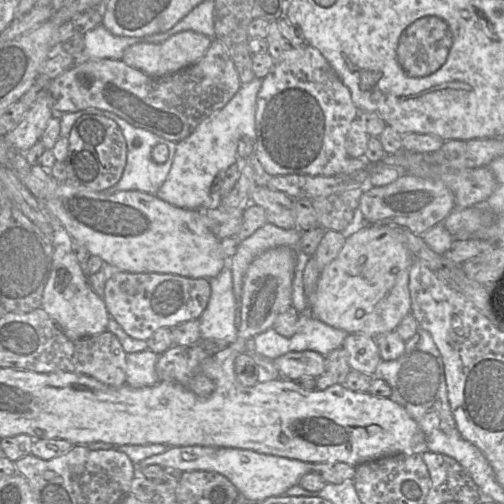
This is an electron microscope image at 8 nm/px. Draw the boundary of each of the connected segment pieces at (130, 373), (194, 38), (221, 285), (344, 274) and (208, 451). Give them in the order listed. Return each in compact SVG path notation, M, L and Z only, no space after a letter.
M148 350L126 355L126 384L131 388L153 386L159 382L155 366L159 355Z
M182 31L162 43L132 45L125 49L121 60L151 78L160 78L177 73L198 62L206 54L212 40L210 37L194 31Z
M229 262L217 276L208 281L210 298L198 318L201 341L209 343L213 348L224 348L236 340L238 332L235 326L236 299Z
M365 224L348 234L337 257L320 273L316 290L309 298L309 309L313 318L349 334L362 333L370 337L394 331L401 320L411 312L409 291L409 269L414 260L403 244L403 227L398 225Z
M207 446L169 447L164 453L142 460L138 465L141 470L150 465L174 468L182 472L208 471L225 476L249 502L261 502L269 497L282 496L300 478L311 472L312 463L275 455L267 455L253 450Z

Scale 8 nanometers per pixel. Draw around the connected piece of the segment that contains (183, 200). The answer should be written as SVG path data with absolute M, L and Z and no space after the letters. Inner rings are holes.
M254 78L251 82L247 83L247 84L241 84L239 90L236 92L236 94L232 97L232 99L220 110L214 112L212 115L210 115L208 118L206 118L205 120L203 120L197 127L196 129L185 139L183 139L182 141L177 143L176 146L176 152L174 155L174 160L173 163L171 165L170 171L164 181L164 183L162 184L162 186L160 187L160 189L156 192L155 196L173 206L179 207L179 208L185 208L185 209L189 209L189 210L205 210L207 208L209 208L209 203L211 201L211 192L210 192L210 188L211 188L211 184L215 178L215 176L218 174L218 172L220 171L226 171L232 164L236 163L238 159L237 156L237 146L238 146L238 142L239 140L246 136L248 138L250 138L253 142L254 142L254 152L255 152L255 141L256 141L256 99L257 99L257 94L261 88L261 84L262 84L262 79L259 78Z

